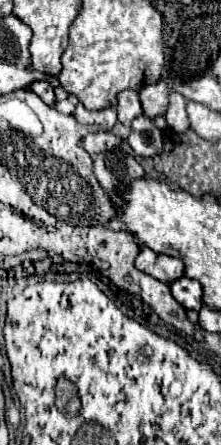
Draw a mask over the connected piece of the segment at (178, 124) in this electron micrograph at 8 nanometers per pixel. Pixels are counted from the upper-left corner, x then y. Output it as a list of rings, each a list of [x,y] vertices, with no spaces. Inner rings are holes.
[[[170,92],[170,104],[164,114],[168,128],[176,132],[188,130],[188,116],[186,116],[186,98],[180,92]]]

